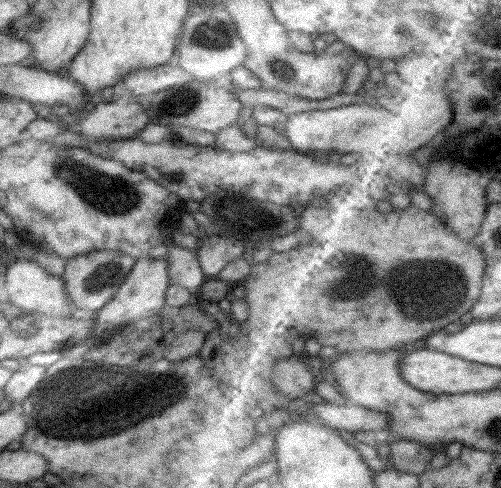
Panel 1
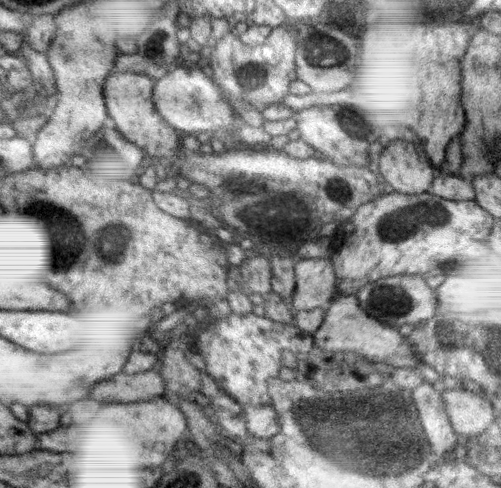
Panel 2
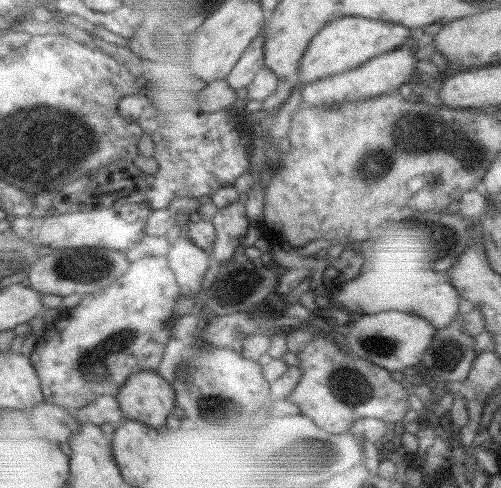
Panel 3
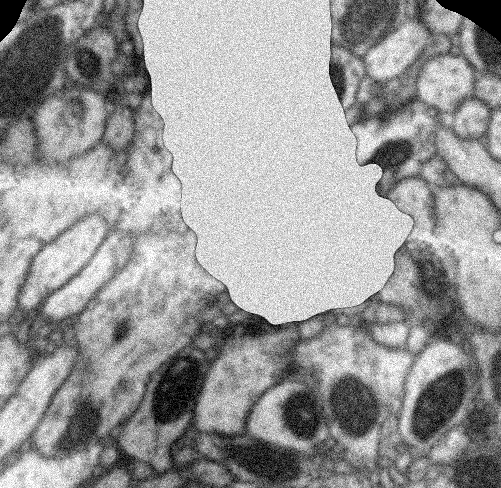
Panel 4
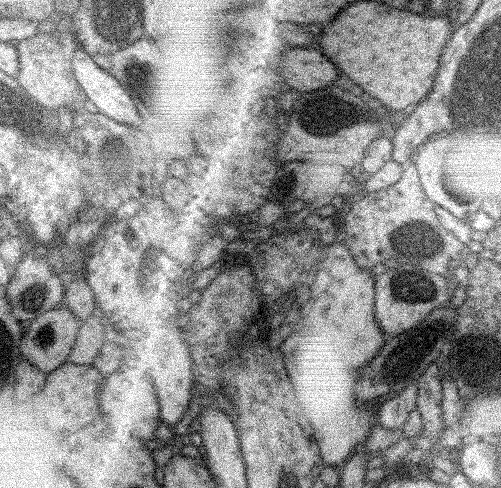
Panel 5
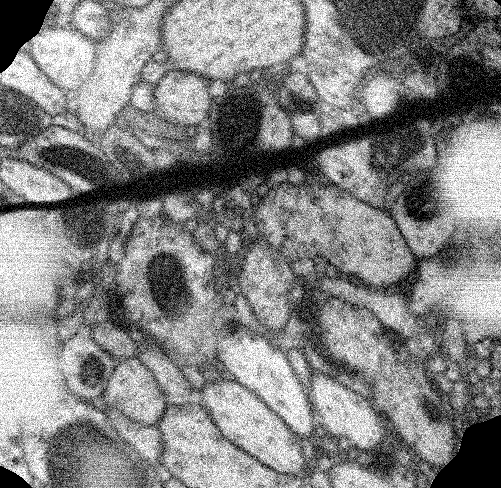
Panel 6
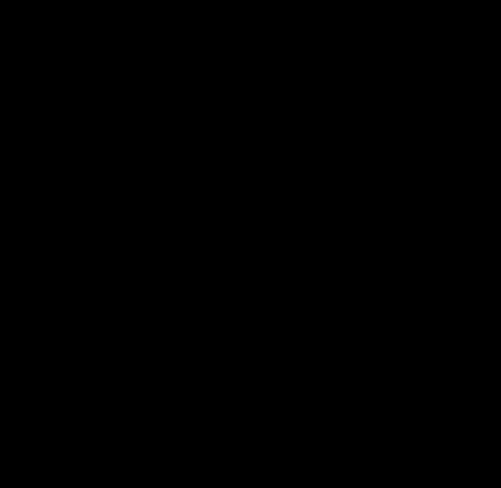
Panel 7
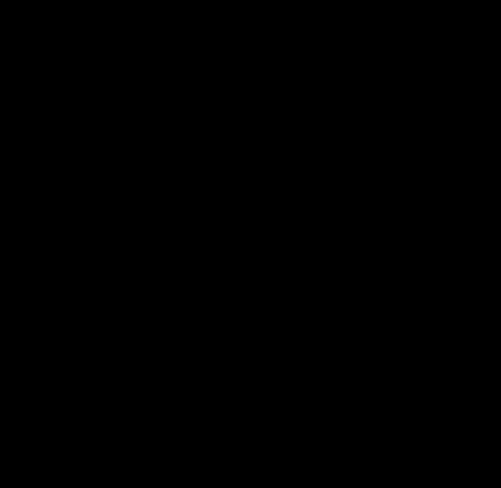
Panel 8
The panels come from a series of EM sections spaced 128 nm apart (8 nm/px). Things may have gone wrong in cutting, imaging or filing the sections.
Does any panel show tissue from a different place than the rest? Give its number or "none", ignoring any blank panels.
none

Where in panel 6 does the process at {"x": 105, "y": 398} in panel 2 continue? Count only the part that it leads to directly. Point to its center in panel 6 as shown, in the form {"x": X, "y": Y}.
{"x": 176, "y": 389}

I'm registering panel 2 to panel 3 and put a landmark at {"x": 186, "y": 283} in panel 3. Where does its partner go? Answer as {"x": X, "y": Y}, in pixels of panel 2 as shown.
{"x": 330, "y": 257}

